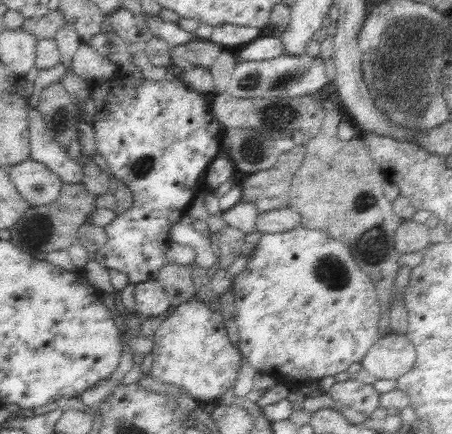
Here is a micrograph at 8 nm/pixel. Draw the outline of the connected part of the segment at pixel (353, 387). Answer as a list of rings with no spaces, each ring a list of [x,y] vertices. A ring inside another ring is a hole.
[[[352,377],[336,382],[329,395],[337,408],[350,407],[367,415],[383,404],[383,396],[375,391],[373,384],[363,384]]]

